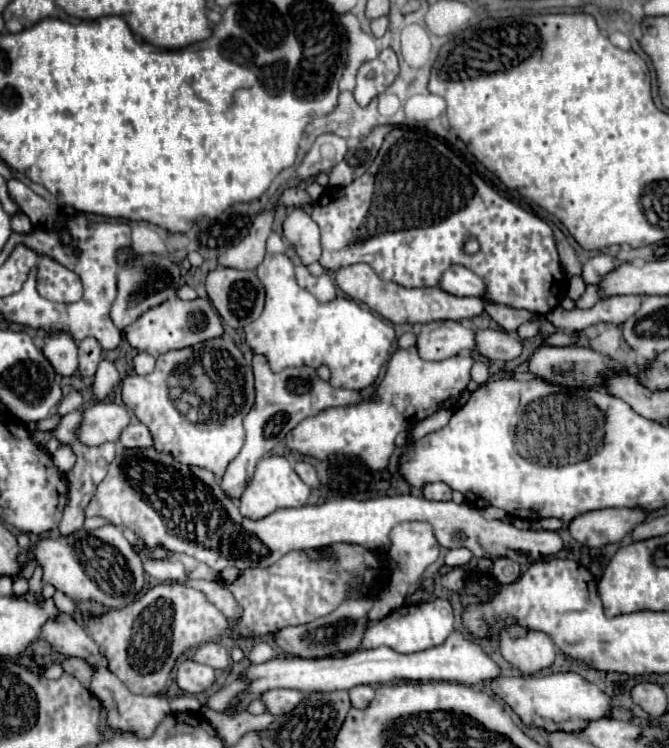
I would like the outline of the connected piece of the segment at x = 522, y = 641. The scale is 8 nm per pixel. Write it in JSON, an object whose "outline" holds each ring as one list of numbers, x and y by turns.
{"outline":[[518,623,500,631,498,647,502,657,522,673,550,667,556,655,556,647,546,633,520,627]]}

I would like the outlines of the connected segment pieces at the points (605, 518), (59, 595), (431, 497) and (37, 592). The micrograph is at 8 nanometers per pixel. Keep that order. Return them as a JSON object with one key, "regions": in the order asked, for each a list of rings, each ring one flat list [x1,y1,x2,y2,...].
{"regions":[[[598,509,578,515,568,523,570,535,588,549,602,549,608,543,618,543,626,533,648,519,644,509]],[[56,591,52,599,54,599,54,603,56,603,56,607,58,607,60,611,64,611,64,613,74,613,74,607,76,607,74,601,68,599,62,591]],[[430,483,424,487,424,499,428,501,450,501,452,489,446,483]],[[40,565,36,567,36,571,34,571,34,575,32,575,32,579,28,583,30,583,30,593,42,603,44,601,42,599,42,587,44,587,44,583,42,583,42,567]]]}

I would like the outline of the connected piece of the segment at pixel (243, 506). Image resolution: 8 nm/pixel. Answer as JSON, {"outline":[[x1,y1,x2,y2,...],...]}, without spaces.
{"outline":[[264,457,254,471,252,481,240,495,240,513,248,519,262,519,280,507,302,507,308,503,312,489,296,475,286,457]]}

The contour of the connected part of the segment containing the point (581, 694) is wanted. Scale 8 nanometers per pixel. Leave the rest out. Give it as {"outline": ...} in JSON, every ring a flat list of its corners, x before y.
{"outline":[[552,673,544,677,496,677,490,683,494,695,512,707,526,725,546,731,576,731,584,729,588,721,608,715,610,701,596,685,584,681,578,673]]}

